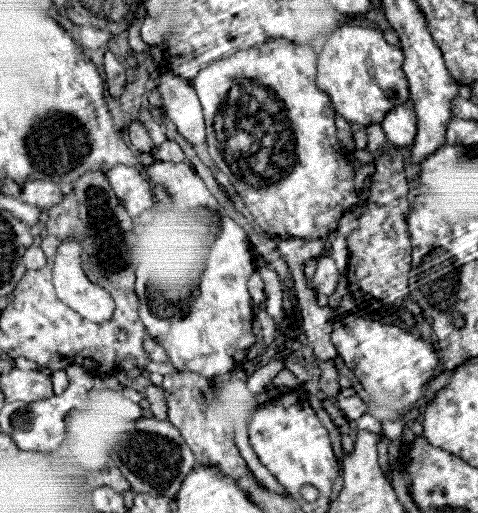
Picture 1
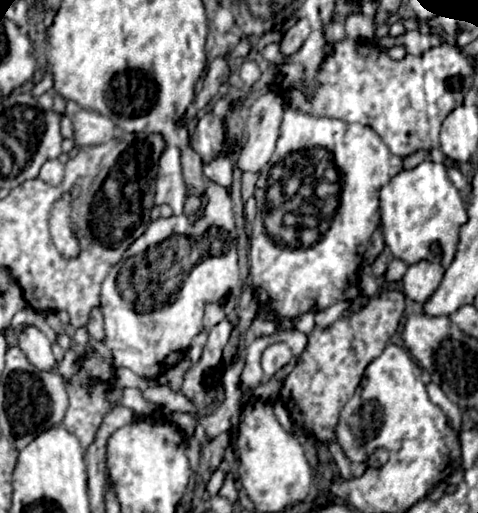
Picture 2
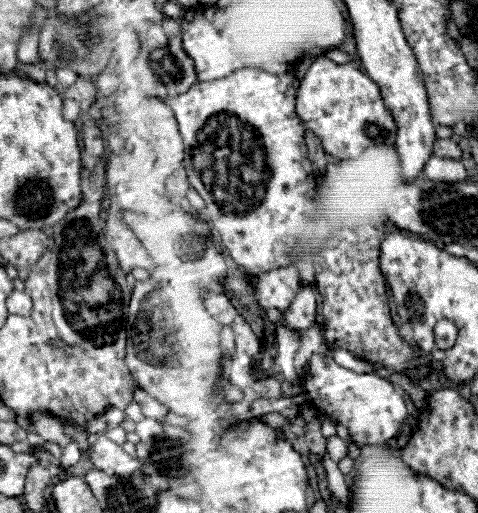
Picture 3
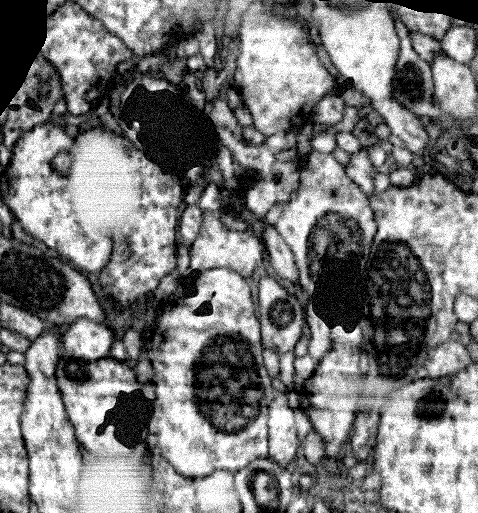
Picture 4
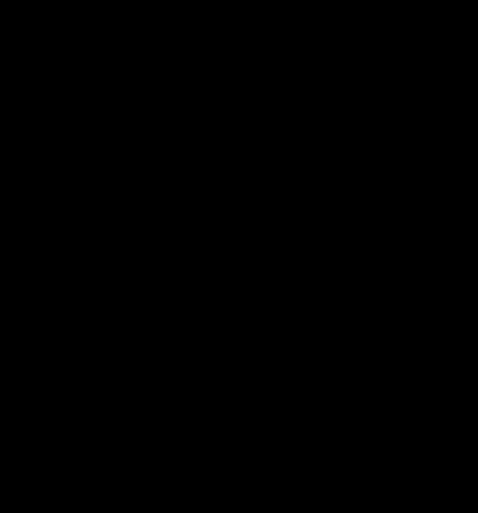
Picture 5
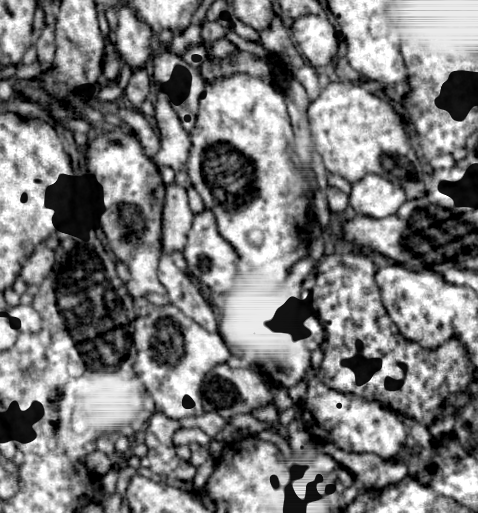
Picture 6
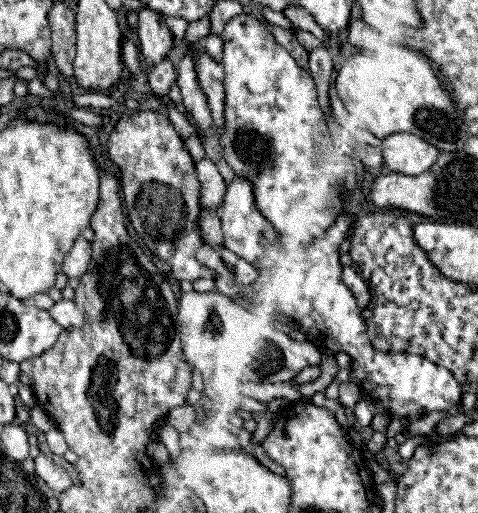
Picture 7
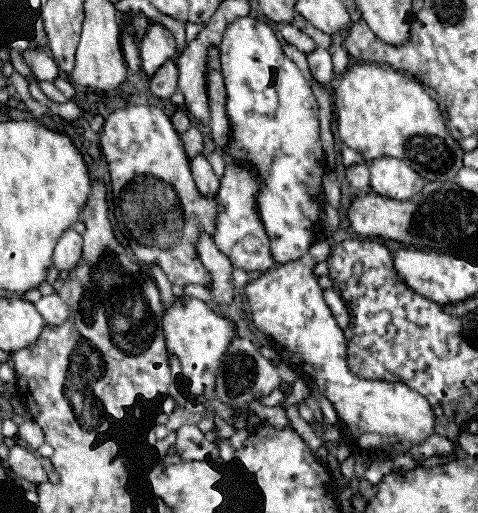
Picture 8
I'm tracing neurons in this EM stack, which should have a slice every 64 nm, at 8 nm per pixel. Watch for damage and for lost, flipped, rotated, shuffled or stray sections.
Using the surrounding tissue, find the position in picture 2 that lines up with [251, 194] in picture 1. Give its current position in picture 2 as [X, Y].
[262, 247]

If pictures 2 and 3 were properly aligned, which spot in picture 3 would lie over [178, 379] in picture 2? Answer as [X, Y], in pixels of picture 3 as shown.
[235, 385]

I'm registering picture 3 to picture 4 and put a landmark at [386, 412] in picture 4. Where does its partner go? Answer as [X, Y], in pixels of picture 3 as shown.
[74, 185]

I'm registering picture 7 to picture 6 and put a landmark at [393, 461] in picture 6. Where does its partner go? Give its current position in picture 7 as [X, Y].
[448, 413]

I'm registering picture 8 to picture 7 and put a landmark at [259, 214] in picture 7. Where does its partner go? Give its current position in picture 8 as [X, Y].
[249, 218]

